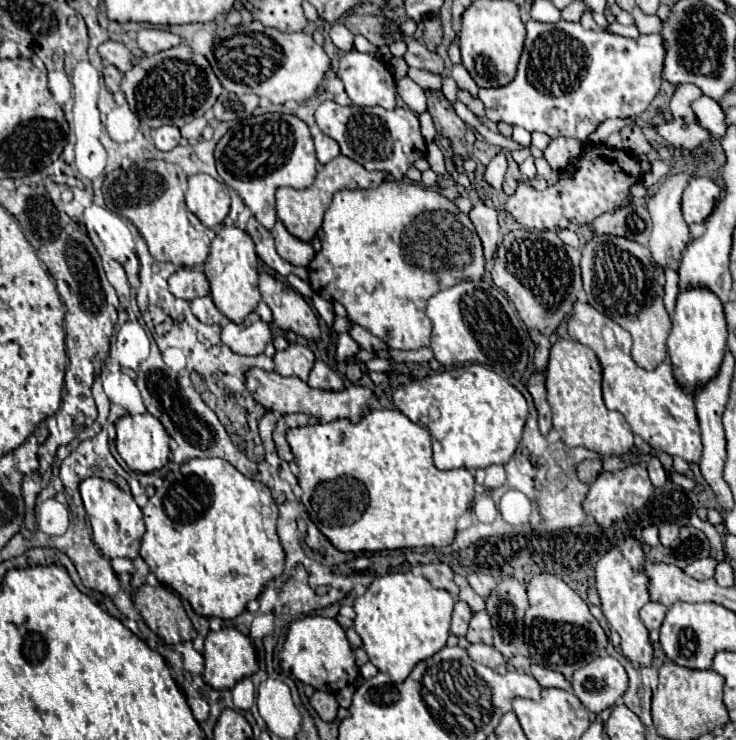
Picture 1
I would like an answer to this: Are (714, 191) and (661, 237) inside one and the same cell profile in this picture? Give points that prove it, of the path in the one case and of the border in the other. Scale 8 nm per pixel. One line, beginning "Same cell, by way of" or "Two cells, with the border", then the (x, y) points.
Two cells, with the border (689, 227), (681, 215), (680, 202), (684, 188), (686, 188), (692, 178)

